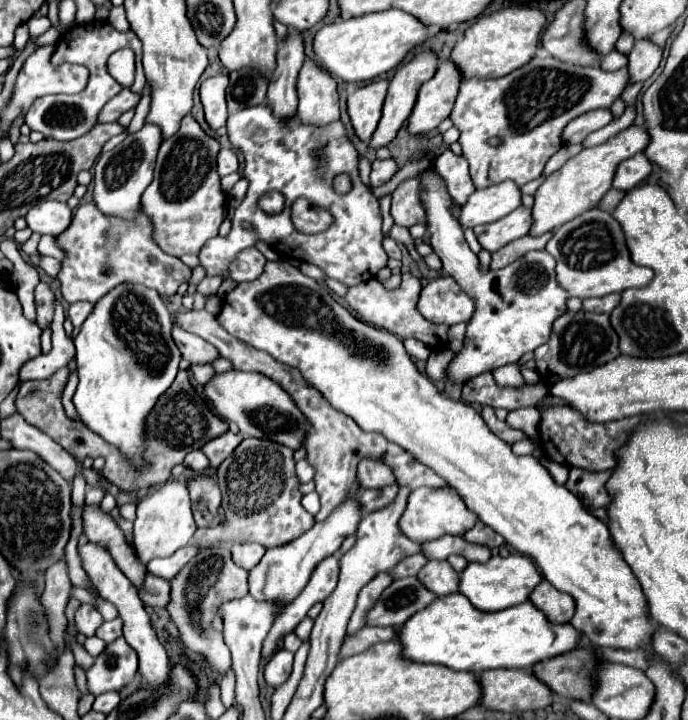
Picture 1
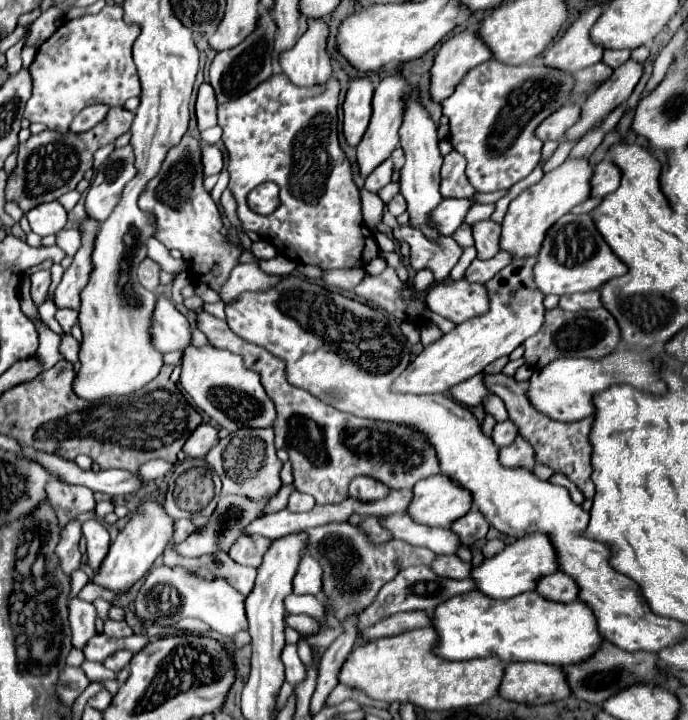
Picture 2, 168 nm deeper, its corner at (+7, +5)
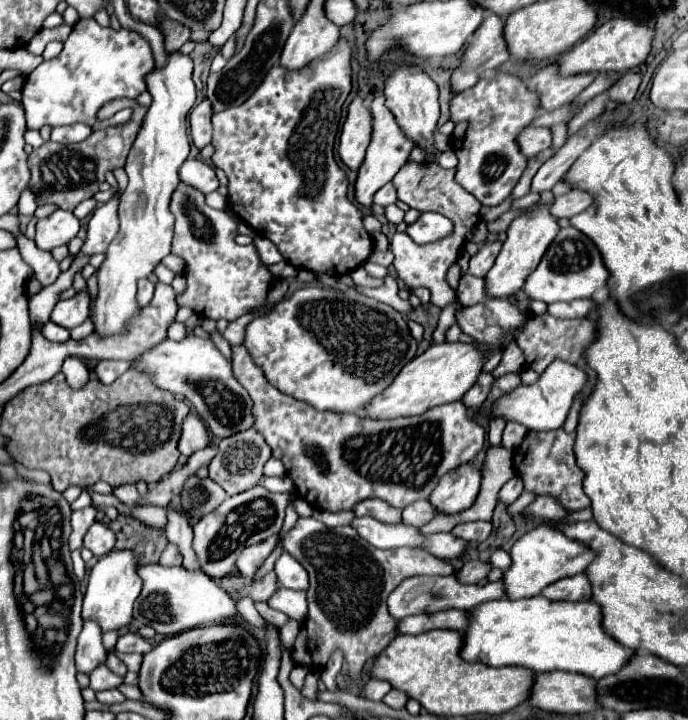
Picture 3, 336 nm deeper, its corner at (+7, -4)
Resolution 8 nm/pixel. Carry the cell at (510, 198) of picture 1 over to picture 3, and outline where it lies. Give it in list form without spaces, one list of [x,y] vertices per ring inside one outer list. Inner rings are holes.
[[[421,213],[421,217],[407,227],[407,235],[415,243],[431,243],[443,239],[453,229],[453,223],[439,213]]]

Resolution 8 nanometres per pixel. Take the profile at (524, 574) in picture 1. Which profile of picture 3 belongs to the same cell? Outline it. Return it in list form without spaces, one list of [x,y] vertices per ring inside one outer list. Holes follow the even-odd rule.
[[[539,525],[521,535],[519,541],[515,541],[511,549],[511,559],[513,559],[511,569],[503,575],[505,591],[509,599],[523,599],[539,595],[547,585],[551,585],[557,579],[583,573],[595,559],[595,551],[583,545],[581,541],[565,537],[559,529],[549,529]]]

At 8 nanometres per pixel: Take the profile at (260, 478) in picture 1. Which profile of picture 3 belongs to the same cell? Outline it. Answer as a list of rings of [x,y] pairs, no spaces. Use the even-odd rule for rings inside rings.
[[[255,429],[239,431],[219,443],[219,453],[209,465],[209,477],[227,491],[229,496],[237,495],[239,491],[247,491],[253,485],[257,485],[259,477],[263,475],[263,465],[271,457],[269,445],[255,433]]]

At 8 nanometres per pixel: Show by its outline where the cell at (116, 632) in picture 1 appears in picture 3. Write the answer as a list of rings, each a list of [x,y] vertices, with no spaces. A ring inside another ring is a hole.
[[[125,633],[125,635],[119,637],[115,649],[119,653],[139,653],[139,655],[145,655],[145,653],[149,653],[153,649],[153,645],[147,639],[143,639],[141,635],[137,635],[137,633]]]

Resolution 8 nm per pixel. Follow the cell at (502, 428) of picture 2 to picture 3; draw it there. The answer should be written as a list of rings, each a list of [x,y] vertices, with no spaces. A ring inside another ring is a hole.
[[[507,425],[503,431],[503,447],[515,451],[525,439],[525,433],[527,429],[523,429],[523,425]]]

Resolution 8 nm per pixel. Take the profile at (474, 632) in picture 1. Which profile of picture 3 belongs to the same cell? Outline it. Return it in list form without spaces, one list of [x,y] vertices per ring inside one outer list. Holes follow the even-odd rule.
[[[543,595],[529,597],[529,599],[497,599],[487,601],[475,607],[471,613],[471,625],[465,633],[463,643],[463,659],[465,661],[481,661],[489,667],[503,667],[503,665],[523,665],[533,669],[535,673],[555,670],[575,671],[583,673],[593,679],[601,679],[607,675],[617,673],[637,651],[623,647],[603,629],[603,613],[601,607],[587,599],[587,601],[551,601]]]

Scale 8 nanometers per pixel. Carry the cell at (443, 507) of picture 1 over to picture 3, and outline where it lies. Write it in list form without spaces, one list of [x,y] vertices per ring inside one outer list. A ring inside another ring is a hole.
[[[465,463],[443,477],[429,501],[439,513],[459,513],[475,503],[479,487],[481,469],[473,463]]]

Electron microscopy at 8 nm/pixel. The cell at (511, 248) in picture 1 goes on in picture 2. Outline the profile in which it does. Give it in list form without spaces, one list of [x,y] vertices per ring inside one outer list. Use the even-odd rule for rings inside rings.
[[[501,250],[497,256],[489,258],[489,260],[479,260],[479,258],[475,258],[475,260],[471,262],[471,266],[467,268],[465,278],[471,280],[471,282],[483,284],[483,282],[491,280],[491,276],[495,276],[501,268],[505,268],[505,266],[511,264],[511,262],[513,262],[513,254],[511,254],[511,252],[505,252],[505,250]]]

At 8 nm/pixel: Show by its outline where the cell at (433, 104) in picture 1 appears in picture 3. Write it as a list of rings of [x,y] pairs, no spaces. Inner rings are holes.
[[[489,13],[483,21],[483,25],[475,31],[469,47],[465,49],[465,55],[461,57],[461,65],[453,69],[451,87],[453,91],[465,91],[471,85],[475,85],[481,77],[481,73],[489,69],[497,69],[503,65],[511,53],[507,51],[507,41],[503,37],[503,17]]]

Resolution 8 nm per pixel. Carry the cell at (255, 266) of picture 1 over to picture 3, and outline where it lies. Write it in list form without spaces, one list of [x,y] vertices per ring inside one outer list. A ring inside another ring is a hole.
[[[255,235],[255,237],[253,237],[253,243],[255,243],[255,247],[257,247],[259,255],[261,255],[261,261],[263,261],[265,265],[273,265],[273,263],[283,261],[283,255],[279,253],[279,249],[277,249],[271,241],[267,241],[267,237]]]

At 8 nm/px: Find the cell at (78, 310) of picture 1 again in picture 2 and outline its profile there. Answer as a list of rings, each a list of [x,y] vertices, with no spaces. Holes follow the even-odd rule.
[[[59,308],[57,310],[57,314],[55,314],[55,318],[57,318],[57,322],[61,324],[61,328],[65,330],[65,332],[69,332],[71,330],[71,326],[77,322],[77,310],[69,310],[69,308]]]

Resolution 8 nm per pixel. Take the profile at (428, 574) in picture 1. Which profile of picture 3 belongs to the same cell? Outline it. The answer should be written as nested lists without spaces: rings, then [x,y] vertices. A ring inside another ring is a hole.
[[[469,559],[469,561],[461,567],[457,579],[463,581],[463,583],[479,583],[481,579],[487,579],[487,575],[489,575],[491,569],[493,569],[491,563],[485,563],[485,561],[481,561],[481,559]]]

